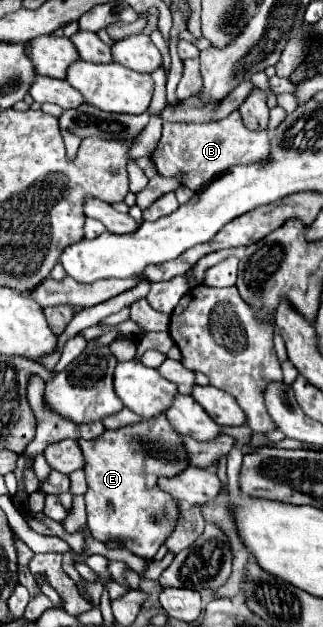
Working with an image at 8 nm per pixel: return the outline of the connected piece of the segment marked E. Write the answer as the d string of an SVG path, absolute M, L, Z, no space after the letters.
M166 415L152 421L108 429L94 441L78 441L86 457L88 529L94 539L122 541L138 557L154 557L160 545L172 535L180 517L178 501L158 487L160 477L176 477L188 465L182 435L170 425Z

